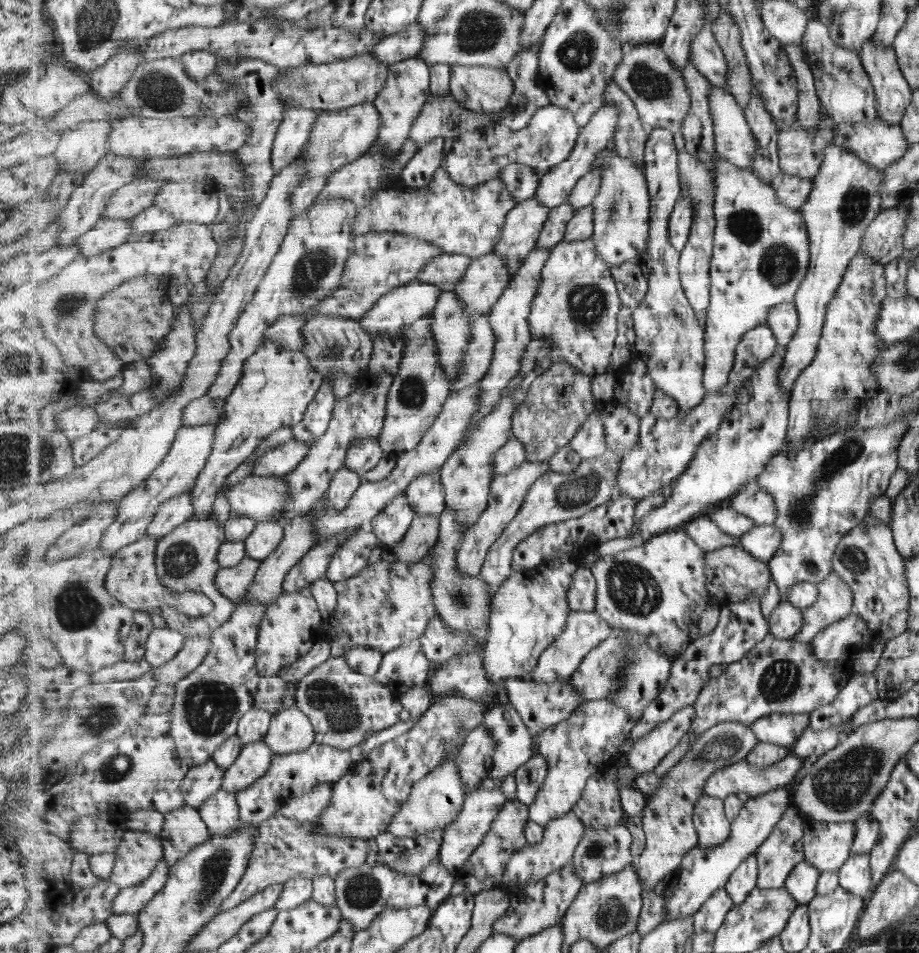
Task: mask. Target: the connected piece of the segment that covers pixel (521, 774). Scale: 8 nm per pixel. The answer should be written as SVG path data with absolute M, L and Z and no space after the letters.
M535 755L527 764L519 767L514 776L517 780L517 800L531 806L542 790L549 765L545 756Z

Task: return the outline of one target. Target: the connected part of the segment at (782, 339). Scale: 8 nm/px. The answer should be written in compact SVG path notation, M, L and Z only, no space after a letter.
M795 302L774 307L769 312L767 324L773 329L775 338L777 338L777 348L774 353L784 356L788 344L799 330L800 320Z

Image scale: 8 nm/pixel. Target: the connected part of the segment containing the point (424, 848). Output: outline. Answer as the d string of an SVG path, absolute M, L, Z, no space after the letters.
M438 828L414 839L396 839L386 833L369 838L367 863L386 864L399 874L421 874L426 866L439 858L444 831Z

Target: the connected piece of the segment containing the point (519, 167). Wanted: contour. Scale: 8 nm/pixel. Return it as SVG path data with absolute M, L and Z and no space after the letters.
M513 163L505 167L497 178L505 182L517 204L533 199L540 188L541 177L528 165Z

